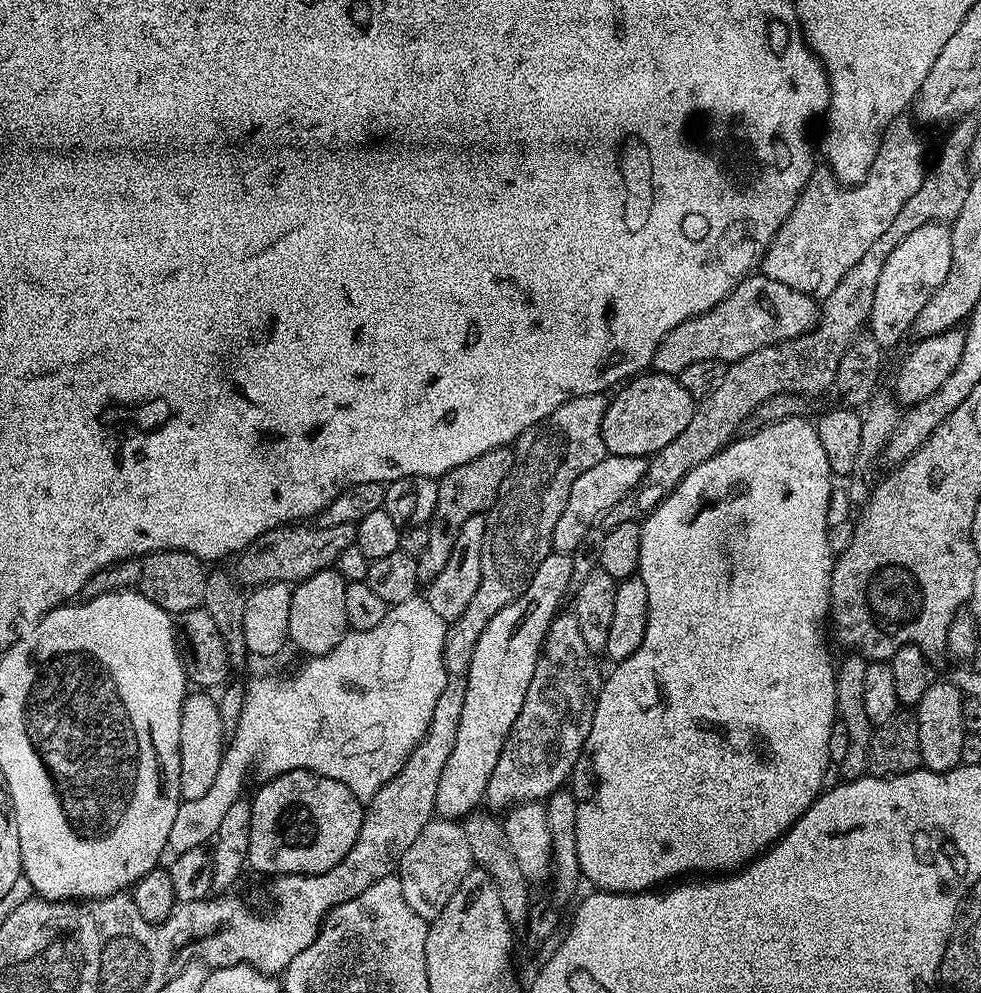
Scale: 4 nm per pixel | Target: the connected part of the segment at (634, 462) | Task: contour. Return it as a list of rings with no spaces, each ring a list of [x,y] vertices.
[[[605,455],[598,466],[590,466],[586,474],[578,474],[578,478],[574,478],[574,486],[570,486],[570,498],[566,498],[562,518],[558,518],[558,523],[554,526],[552,552],[575,553],[582,538],[586,538],[586,530],[599,525],[602,514],[606,514],[610,506],[618,506],[618,502],[633,495],[646,473],[648,460],[645,457]]]

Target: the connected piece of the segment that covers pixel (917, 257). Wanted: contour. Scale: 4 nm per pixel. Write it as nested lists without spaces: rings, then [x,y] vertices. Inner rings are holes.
[[[947,223],[918,226],[886,258],[886,266],[882,266],[882,274],[878,278],[878,287],[874,289],[874,306],[870,306],[870,314],[866,325],[872,340],[880,344],[881,349],[889,350],[904,335],[912,332],[912,323],[918,318],[922,306],[930,302],[934,290],[946,282],[946,273],[950,270],[950,238],[952,229]]]

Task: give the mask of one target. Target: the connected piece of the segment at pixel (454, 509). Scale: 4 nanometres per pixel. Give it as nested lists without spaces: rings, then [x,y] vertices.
[[[505,446],[490,450],[478,458],[470,458],[470,462],[462,462],[462,466],[454,466],[454,470],[439,477],[438,502],[426,525],[430,538],[426,541],[426,550],[422,550],[422,554],[416,557],[421,585],[431,584],[434,578],[438,578],[438,574],[442,574],[446,562],[450,562],[450,550],[454,550],[454,538],[458,538],[458,530],[462,530],[466,518],[484,516],[487,513],[498,498],[498,490],[502,482],[506,482],[513,466],[514,451]]]

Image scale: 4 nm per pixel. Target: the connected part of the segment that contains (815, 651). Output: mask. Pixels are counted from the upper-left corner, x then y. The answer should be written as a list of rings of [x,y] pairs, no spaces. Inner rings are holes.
[[[791,416],[791,417],[790,417],[790,418],[786,418],[786,419],[785,419],[785,420],[774,420],[774,421],[771,421],[771,422],[768,422],[768,423],[765,423],[765,424],[764,424],[764,425],[763,425],[763,426],[760,426],[760,427],[764,427],[764,428],[760,428],[760,429],[758,429],[758,430],[757,430],[757,432],[752,432],[752,433],[750,433],[750,434],[749,434],[749,436],[746,436],[746,437],[744,437],[744,438],[743,438],[743,439],[742,439],[742,440],[740,440],[740,439],[741,439],[741,438],[738,438],[738,439],[735,439],[735,440],[734,440],[734,441],[733,441],[733,442],[729,442],[729,443],[727,443],[727,444],[725,444],[725,445],[724,445],[724,449],[722,449],[722,451],[721,451],[721,452],[719,452],[719,453],[718,453],[718,454],[714,454],[714,455],[713,455],[713,456],[711,456],[711,457],[710,457],[710,458],[706,458],[706,462],[702,462],[702,463],[701,463],[701,464],[699,464],[699,465],[698,465],[698,466],[694,466],[694,470],[690,470],[690,474],[686,474],[686,475],[685,475],[685,476],[683,476],[683,477],[682,477],[682,478],[681,478],[681,479],[680,479],[680,480],[679,480],[679,482],[677,482],[677,483],[676,483],[676,489],[674,489],[674,491],[673,491],[673,492],[669,492],[669,493],[668,493],[668,495],[667,495],[667,496],[665,496],[665,498],[664,498],[664,501],[662,501],[662,503],[661,503],[661,504],[660,504],[660,505],[659,505],[659,506],[657,506],[657,508],[656,508],[656,509],[654,509],[654,511],[653,511],[653,512],[650,512],[650,513],[648,513],[648,515],[647,515],[647,516],[645,516],[645,517],[643,517],[643,520],[642,520],[642,523],[641,523],[641,524],[640,524],[640,533],[641,533],[641,534],[642,534],[642,546],[641,546],[641,547],[640,547],[640,571],[639,571],[639,573],[638,573],[638,574],[639,574],[639,575],[640,575],[640,577],[641,577],[641,578],[642,578],[642,582],[646,582],[646,602],[647,602],[647,603],[648,603],[648,617],[647,617],[647,618],[646,618],[646,634],[642,634],[642,646],[638,646],[638,650],[634,650],[634,654],[630,654],[630,658],[626,658],[626,659],[625,659],[625,660],[622,660],[622,661],[619,661],[619,663],[617,663],[617,664],[616,664],[616,665],[615,665],[615,667],[613,667],[613,668],[616,668],[616,669],[614,669],[614,670],[613,670],[613,672],[612,672],[612,673],[610,673],[610,674],[609,674],[609,676],[608,676],[608,673],[607,673],[607,676],[606,676],[606,679],[605,679],[605,680],[604,680],[604,681],[603,681],[603,683],[601,683],[601,685],[600,685],[600,697],[599,697],[599,698],[598,698],[598,702],[597,702],[597,703],[596,703],[596,709],[595,709],[595,710],[594,710],[594,722],[593,722],[593,723],[592,723],[592,729],[591,729],[591,730],[590,730],[590,734],[589,734],[589,735],[588,735],[588,737],[587,737],[587,738],[586,738],[586,742],[585,742],[585,743],[584,743],[584,751],[583,751],[583,752],[581,752],[581,754],[580,754],[580,757],[579,757],[579,758],[578,758],[578,762],[577,762],[577,763],[576,763],[576,768],[575,768],[575,769],[574,769],[574,770],[573,770],[573,772],[572,772],[572,775],[571,775],[571,777],[570,777],[570,791],[571,791],[571,793],[572,793],[572,795],[573,795],[573,796],[575,796],[575,798],[576,798],[576,805],[577,805],[577,806],[578,806],[578,822],[577,822],[577,823],[576,823],[576,841],[577,841],[577,842],[578,842],[578,862],[579,862],[579,863],[580,863],[580,874],[581,874],[581,877],[583,877],[583,879],[584,879],[584,880],[585,880],[585,881],[587,881],[587,883],[588,883],[588,880],[589,880],[589,882],[590,882],[590,883],[592,883],[592,885],[591,885],[591,887],[592,887],[592,888],[593,888],[593,889],[596,889],[596,890],[599,890],[599,891],[602,891],[602,892],[647,892],[647,891],[649,891],[649,890],[652,890],[652,889],[655,889],[655,888],[656,888],[656,887],[657,887],[657,886],[664,886],[664,885],[667,885],[667,884],[668,884],[668,883],[669,883],[669,882],[672,882],[672,881],[675,881],[675,880],[676,880],[676,879],[677,879],[677,878],[680,878],[680,877],[683,877],[683,876],[680,876],[680,875],[682,875],[682,874],[683,874],[683,872],[692,872],[692,871],[694,871],[694,870],[695,870],[695,868],[717,868],[717,870],[718,870],[718,871],[720,871],[720,872],[717,872],[717,873],[720,873],[720,874],[724,874],[724,873],[727,873],[727,872],[728,872],[728,871],[729,871],[729,870],[739,870],[739,869],[741,869],[741,868],[743,868],[743,867],[744,867],[744,865],[745,865],[745,864],[748,864],[748,863],[749,863],[749,862],[751,862],[751,860],[754,860],[754,859],[756,859],[756,857],[758,857],[758,856],[760,856],[760,855],[762,855],[762,853],[764,853],[764,852],[767,852],[767,851],[768,851],[768,849],[769,849],[769,848],[771,848],[771,847],[772,847],[772,845],[773,845],[773,844],[775,844],[775,843],[776,843],[776,841],[777,841],[777,840],[779,840],[779,839],[780,839],[780,837],[781,837],[781,836],[785,836],[785,834],[786,834],[786,833],[788,833],[788,831],[789,831],[789,830],[791,830],[791,829],[792,829],[792,827],[793,827],[793,826],[794,826],[794,822],[795,822],[795,821],[796,821],[796,819],[798,819],[798,817],[799,817],[799,816],[801,816],[801,814],[802,814],[802,813],[804,813],[804,811],[805,811],[805,810],[807,810],[807,809],[808,809],[808,807],[809,807],[809,806],[810,806],[810,805],[811,805],[811,804],[813,804],[813,803],[814,803],[814,802],[815,802],[815,801],[816,801],[816,798],[817,798],[817,796],[819,796],[819,795],[820,795],[820,793],[821,793],[821,791],[822,791],[822,789],[823,789],[823,788],[824,788],[824,787],[825,787],[825,784],[824,784],[824,775],[826,775],[826,774],[827,774],[827,772],[828,772],[828,768],[829,768],[829,769],[830,769],[830,761],[829,761],[829,758],[828,758],[828,743],[829,743],[829,742],[830,742],[830,730],[831,730],[831,729],[832,729],[832,727],[833,727],[833,726],[834,726],[834,725],[835,725],[835,724],[836,724],[836,723],[837,723],[837,722],[838,722],[838,717],[837,717],[837,715],[836,715],[836,668],[835,668],[835,667],[834,667],[834,660],[833,660],[833,664],[832,664],[832,660],[831,660],[831,658],[830,658],[830,657],[828,657],[828,644],[827,644],[827,642],[826,642],[826,641],[824,641],[824,624],[825,624],[825,628],[826,628],[826,621],[827,621],[827,620],[828,620],[828,619],[829,619],[829,616],[830,616],[830,582],[831,582],[831,581],[832,581],[832,565],[833,565],[833,563],[834,563],[834,551],[833,551],[833,552],[832,552],[832,544],[831,544],[831,542],[830,542],[830,541],[828,541],[828,507],[830,507],[830,506],[831,506],[831,504],[832,504],[832,483],[834,483],[834,477],[833,477],[833,475],[832,475],[832,471],[831,471],[831,470],[830,470],[830,462],[826,462],[826,454],[825,454],[825,453],[824,453],[824,452],[823,452],[823,450],[822,450],[822,442],[818,442],[818,430],[817,430],[817,429],[816,429],[816,425],[815,425],[815,423],[813,423],[813,421],[812,421],[812,420],[811,420],[811,419],[810,419],[810,420],[809,420],[809,421],[808,421],[808,418],[805,418],[805,417],[804,417],[804,416]]]

